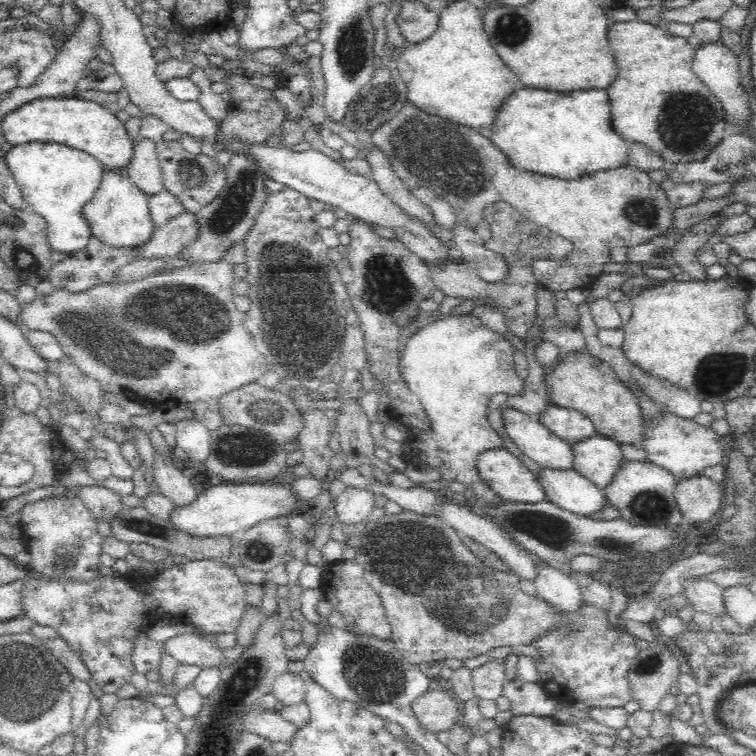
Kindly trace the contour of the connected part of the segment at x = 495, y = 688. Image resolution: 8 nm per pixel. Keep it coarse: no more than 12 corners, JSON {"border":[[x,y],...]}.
{"border":[[502,660],[471,670],[477,700],[502,696]]}

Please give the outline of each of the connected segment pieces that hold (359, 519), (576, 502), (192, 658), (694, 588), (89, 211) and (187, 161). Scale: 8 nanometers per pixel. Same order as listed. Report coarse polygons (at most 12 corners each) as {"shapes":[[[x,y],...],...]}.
{"shapes":[[[346,487],[335,502],[336,519],[367,523],[374,494]],[[542,468],[547,500],[592,517],[607,506],[603,489],[576,470]],[[185,633],[162,644],[178,664],[222,667],[224,652]],[[683,578],[686,608],[718,621],[729,615],[718,584]],[[105,171],[82,208],[95,238],[136,248],[155,224],[149,196]],[[158,141],[163,185],[192,213],[214,200],[226,168],[180,141]]]}

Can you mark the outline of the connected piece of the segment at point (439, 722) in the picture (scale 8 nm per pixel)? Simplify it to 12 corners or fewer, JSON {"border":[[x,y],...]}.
{"border":[[447,685],[410,703],[419,728],[434,735],[459,723]]}

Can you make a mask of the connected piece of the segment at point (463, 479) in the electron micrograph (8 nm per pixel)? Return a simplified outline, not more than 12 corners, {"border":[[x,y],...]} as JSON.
{"border":[[472,313],[416,331],[400,373],[430,430],[402,456],[494,506],[494,394],[524,394],[514,345]]}

